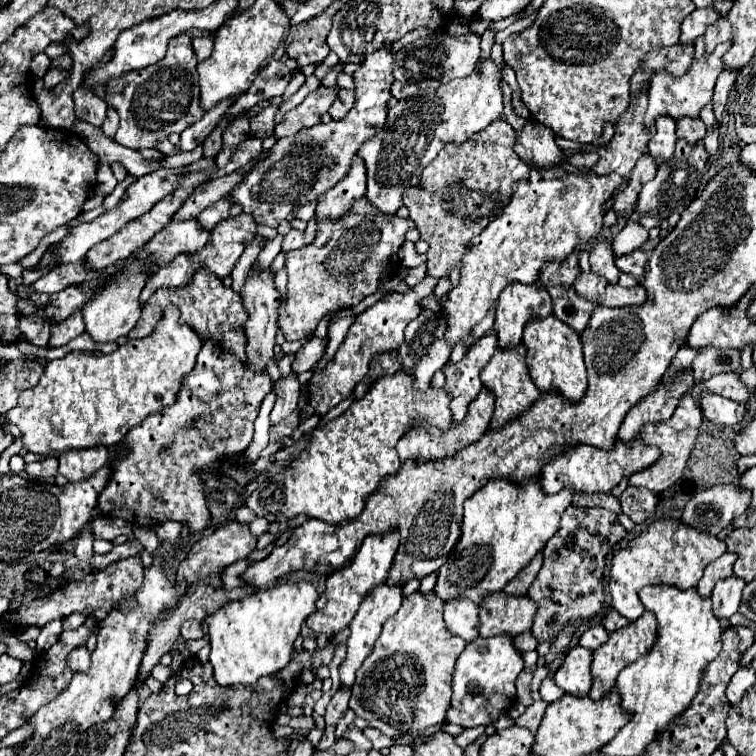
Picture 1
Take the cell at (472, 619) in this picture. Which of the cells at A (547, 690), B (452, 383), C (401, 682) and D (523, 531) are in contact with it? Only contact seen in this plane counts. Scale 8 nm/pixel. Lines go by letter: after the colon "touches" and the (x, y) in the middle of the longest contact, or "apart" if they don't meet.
A: apart
B: apart
C: touches (449, 629)
D: touches (464, 598)

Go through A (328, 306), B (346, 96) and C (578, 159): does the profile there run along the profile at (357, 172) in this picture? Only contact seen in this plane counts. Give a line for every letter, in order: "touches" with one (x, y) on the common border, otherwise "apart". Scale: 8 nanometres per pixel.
A: touches (344, 214)
B: apart
C: apart

